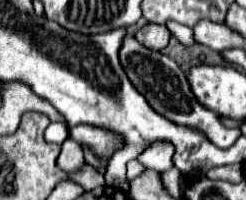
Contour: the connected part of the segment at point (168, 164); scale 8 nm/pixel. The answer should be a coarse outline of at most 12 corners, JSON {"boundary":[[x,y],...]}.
{"boundary":[[153,141],[137,161],[149,169],[173,169],[175,147]]}

